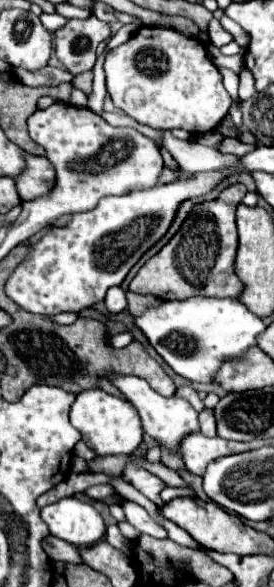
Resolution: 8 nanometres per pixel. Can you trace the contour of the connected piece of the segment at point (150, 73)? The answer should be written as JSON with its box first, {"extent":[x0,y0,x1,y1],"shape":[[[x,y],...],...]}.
{"extent":[105,28,231,136],"shape":[[[139,28],[125,44],[107,54],[105,76],[113,104],[151,128],[181,128],[199,136],[213,130],[231,106],[231,96],[205,46],[193,36],[167,28]]]}

